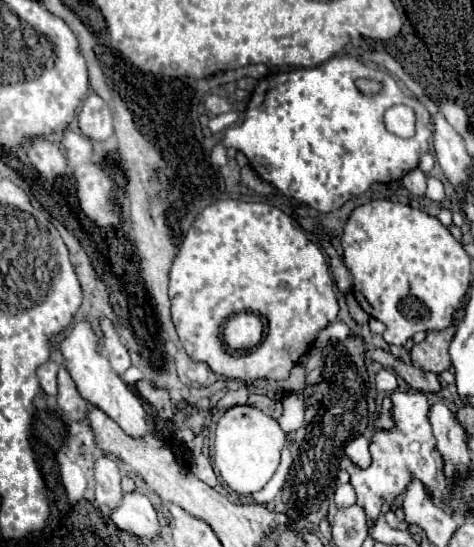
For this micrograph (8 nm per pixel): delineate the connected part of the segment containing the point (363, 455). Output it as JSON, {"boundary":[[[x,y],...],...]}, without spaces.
{"boundary":[[[356,437],[354,441],[350,441],[344,448],[344,453],[348,459],[358,467],[358,469],[366,469],[372,463],[372,455],[370,455],[370,441],[366,437]]]}

